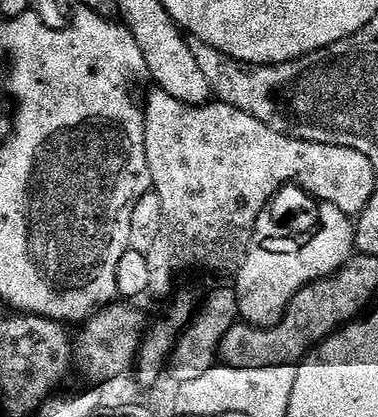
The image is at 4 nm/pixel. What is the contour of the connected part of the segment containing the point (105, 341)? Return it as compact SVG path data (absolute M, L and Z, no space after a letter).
M116 301L100 306L99 310L82 324L79 336L75 339L75 367L88 379L88 384L107 383L119 379L137 363L140 343L145 334L143 315L134 311L127 301Z

